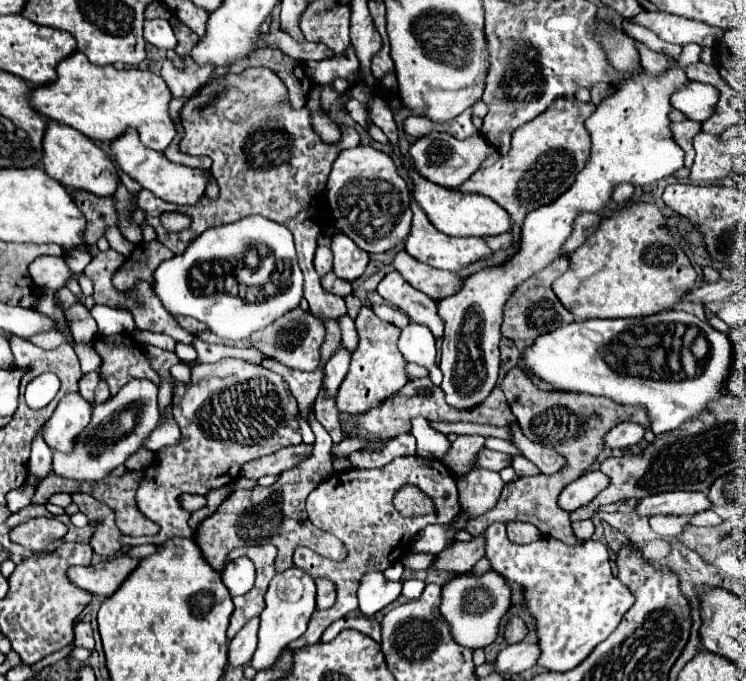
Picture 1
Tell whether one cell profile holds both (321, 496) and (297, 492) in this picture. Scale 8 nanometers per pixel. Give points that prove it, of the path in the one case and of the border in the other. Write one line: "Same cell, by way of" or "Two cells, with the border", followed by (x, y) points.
Two cells, with the border (344, 546), (335, 535), (330, 535), (318, 529), (308, 519), (305, 506), (308, 495), (322, 481), (329, 479), (333, 473)

